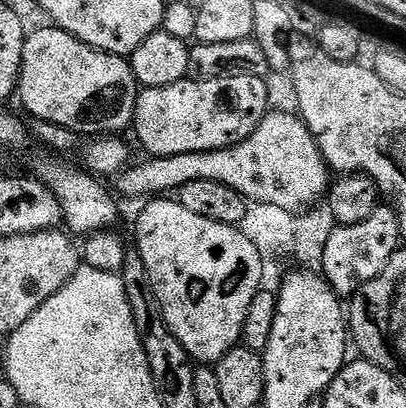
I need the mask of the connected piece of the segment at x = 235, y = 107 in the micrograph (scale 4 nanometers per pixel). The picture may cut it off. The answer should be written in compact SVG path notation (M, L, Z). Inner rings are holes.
M219 77L215 81L199 81L183 78L177 84L163 85L162 88L146 87L138 94L137 108L133 114L132 130L137 130L137 139L149 150L150 156L162 159L183 153L222 151L243 142L265 120L271 110L269 87L259 77Z

